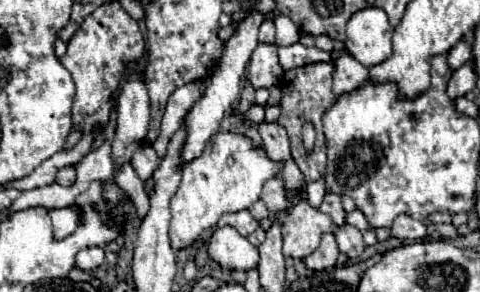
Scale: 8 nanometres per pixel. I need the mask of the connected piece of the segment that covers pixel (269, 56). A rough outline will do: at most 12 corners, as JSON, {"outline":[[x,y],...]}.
{"outline":[[259,44],[247,66],[255,90],[279,86],[277,46]]}

